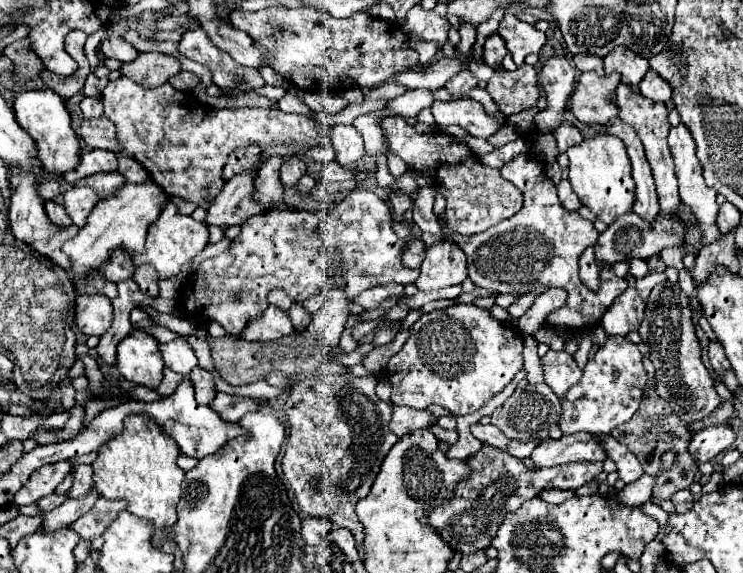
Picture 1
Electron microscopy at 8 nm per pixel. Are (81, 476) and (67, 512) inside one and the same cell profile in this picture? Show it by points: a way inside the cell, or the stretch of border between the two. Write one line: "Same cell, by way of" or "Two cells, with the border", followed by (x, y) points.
Two cells, with the border (67, 496), (70, 496), (71, 498), (82, 498), (84, 495), (89, 494), (89, 492), (94, 489)

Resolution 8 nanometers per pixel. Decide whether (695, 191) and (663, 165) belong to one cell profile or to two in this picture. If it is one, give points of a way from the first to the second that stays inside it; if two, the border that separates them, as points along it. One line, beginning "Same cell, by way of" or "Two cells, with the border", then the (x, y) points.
Two cells, with the border (671, 127), (671, 129), (669, 130), (667, 142), (675, 163), (675, 174), (677, 177), (679, 196), (681, 199), (682, 206)

